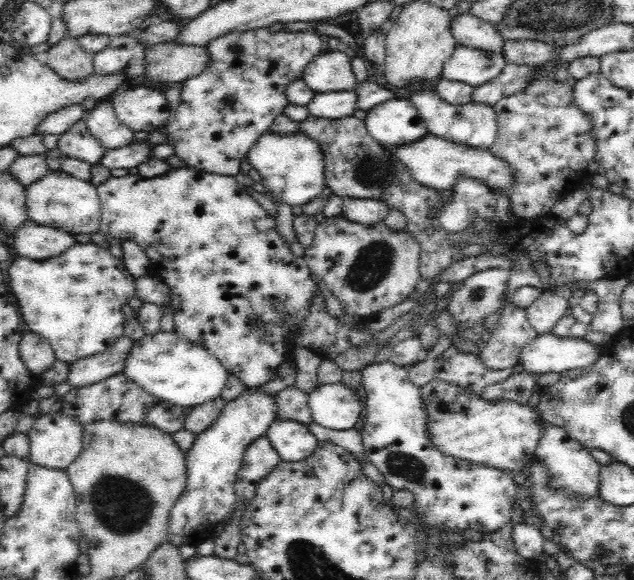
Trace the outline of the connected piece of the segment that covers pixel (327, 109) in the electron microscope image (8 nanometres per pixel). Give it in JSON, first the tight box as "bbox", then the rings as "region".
{"bbox":[305,90,358,119],"region":[[[353,90],[315,94],[305,107],[311,117],[341,119],[353,116],[357,106],[358,95]]]}

